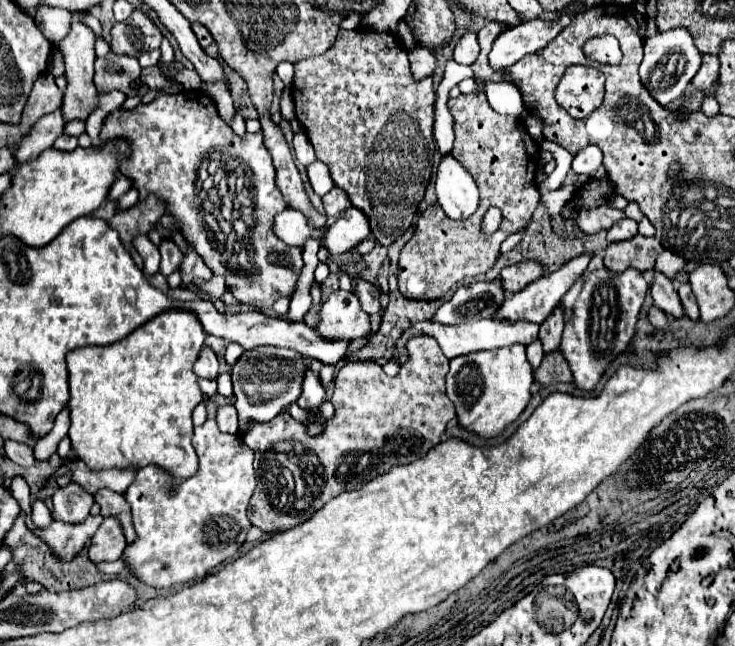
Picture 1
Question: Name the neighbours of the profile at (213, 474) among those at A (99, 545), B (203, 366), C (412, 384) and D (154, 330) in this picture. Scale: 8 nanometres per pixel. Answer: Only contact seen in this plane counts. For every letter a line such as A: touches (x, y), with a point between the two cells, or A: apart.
A: touches (124, 550)
B: apart
C: touches (255, 476)
D: touches (172, 472)

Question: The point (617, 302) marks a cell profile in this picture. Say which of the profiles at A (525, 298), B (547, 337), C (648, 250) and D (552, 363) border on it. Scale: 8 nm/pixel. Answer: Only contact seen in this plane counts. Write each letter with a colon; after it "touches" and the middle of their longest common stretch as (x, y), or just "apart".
A: touches (577, 279)
B: touches (563, 325)
C: touches (621, 270)
D: touches (567, 362)

